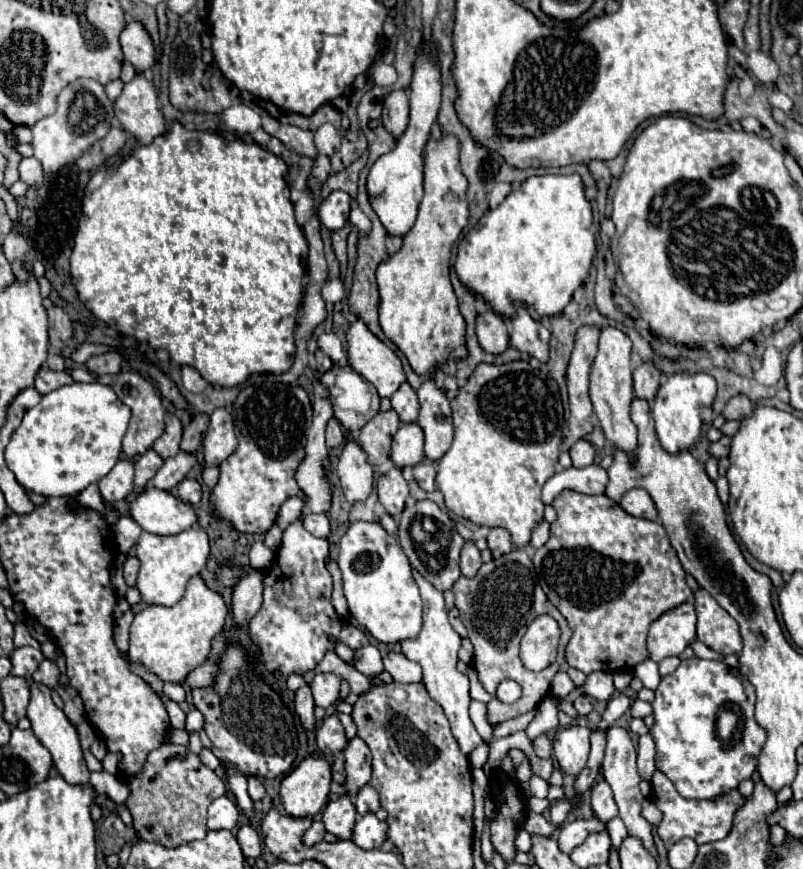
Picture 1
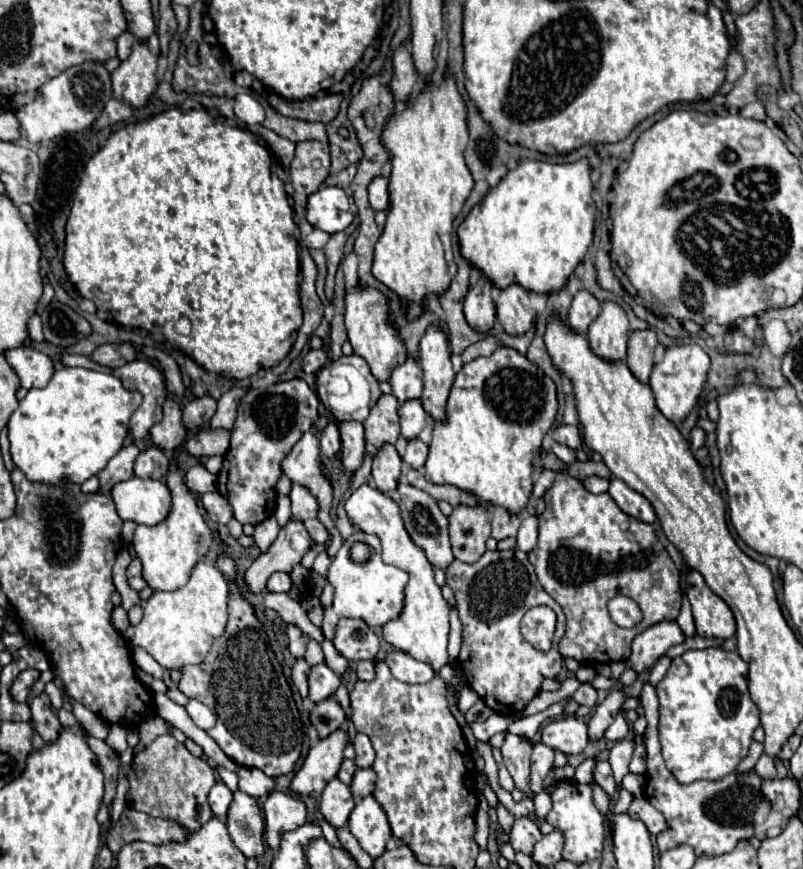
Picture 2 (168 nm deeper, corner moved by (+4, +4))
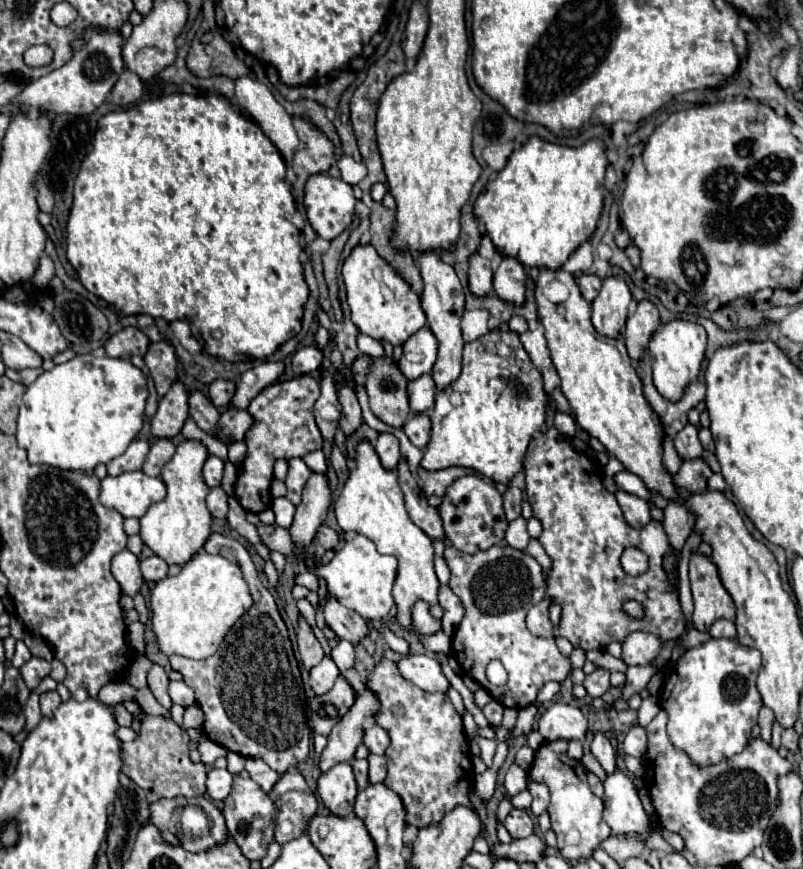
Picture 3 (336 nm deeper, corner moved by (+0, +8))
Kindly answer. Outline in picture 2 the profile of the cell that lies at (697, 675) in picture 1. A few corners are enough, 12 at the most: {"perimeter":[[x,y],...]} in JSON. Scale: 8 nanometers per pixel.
{"perimeter":[[687,651],[657,685],[659,739],[679,783],[747,755],[759,709],[747,663]]}

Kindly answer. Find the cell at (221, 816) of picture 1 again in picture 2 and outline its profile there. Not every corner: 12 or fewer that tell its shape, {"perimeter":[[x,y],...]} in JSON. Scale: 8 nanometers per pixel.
{"perimeter":[[223,781],[209,791],[213,815],[227,815],[233,793]]}

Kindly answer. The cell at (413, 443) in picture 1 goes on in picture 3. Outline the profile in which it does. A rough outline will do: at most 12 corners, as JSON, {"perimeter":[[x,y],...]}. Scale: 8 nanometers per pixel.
{"perimeter":[[431,375],[409,381],[411,413],[425,413],[435,403]]}

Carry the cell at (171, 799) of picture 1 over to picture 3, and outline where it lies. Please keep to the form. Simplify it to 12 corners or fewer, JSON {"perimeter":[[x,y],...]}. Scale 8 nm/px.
{"perimeter":[[145,715],[121,745],[123,773],[149,803],[207,791],[181,727]]}

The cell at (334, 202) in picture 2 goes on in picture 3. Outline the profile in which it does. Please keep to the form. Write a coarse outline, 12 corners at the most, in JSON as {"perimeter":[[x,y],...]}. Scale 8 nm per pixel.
{"perimeter":[[325,173],[305,185],[315,233],[331,241],[353,221],[353,187]]}

